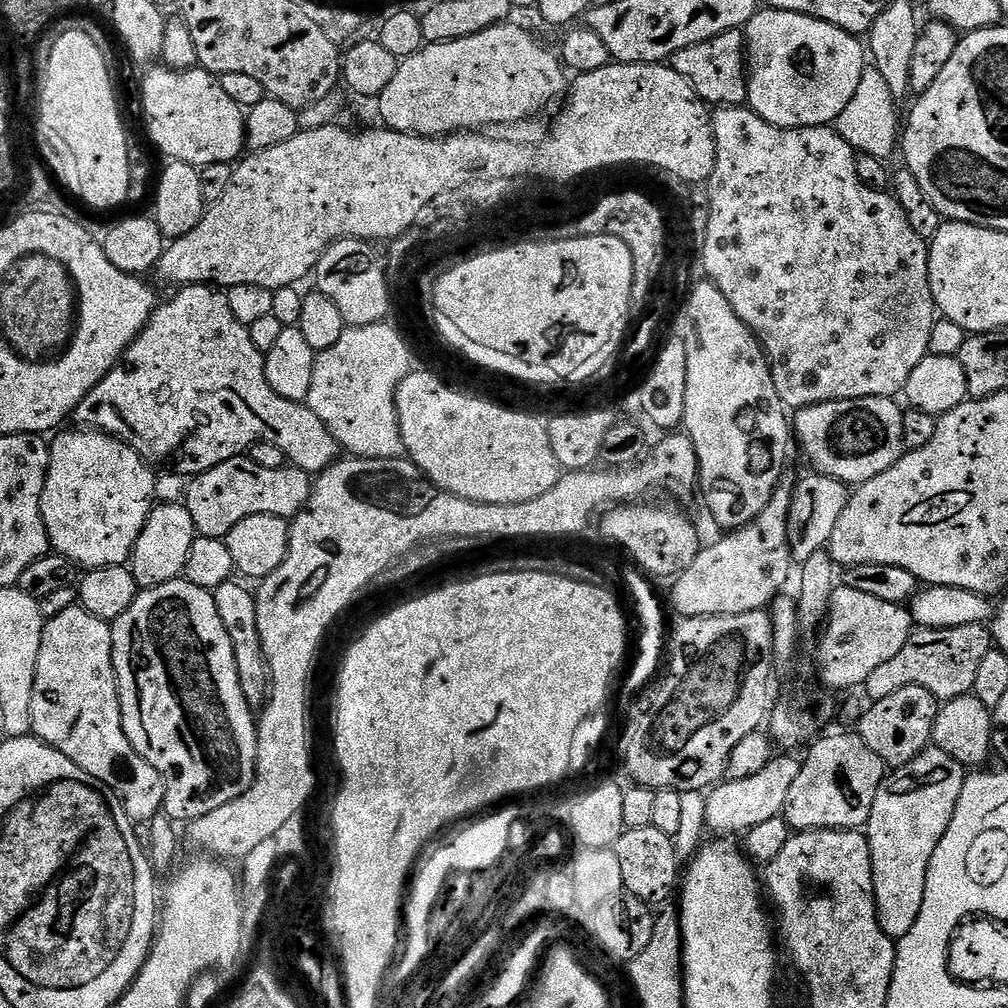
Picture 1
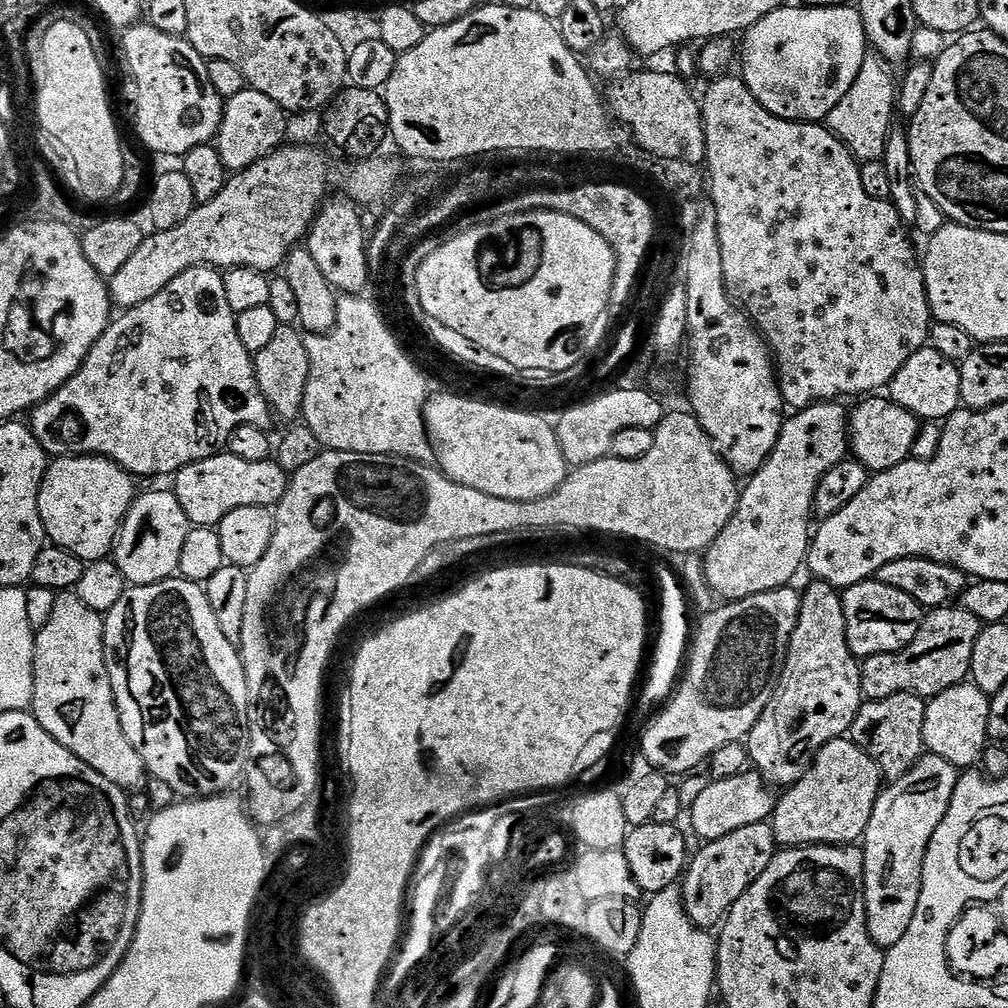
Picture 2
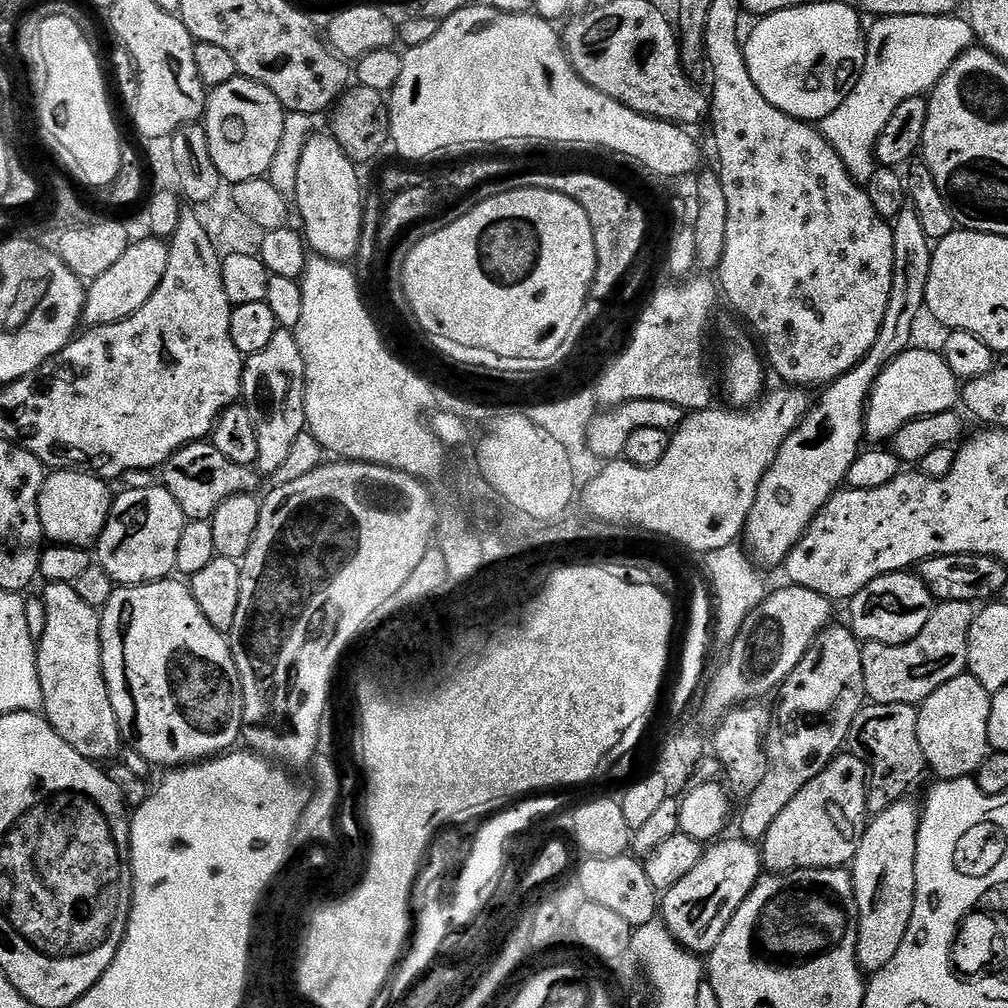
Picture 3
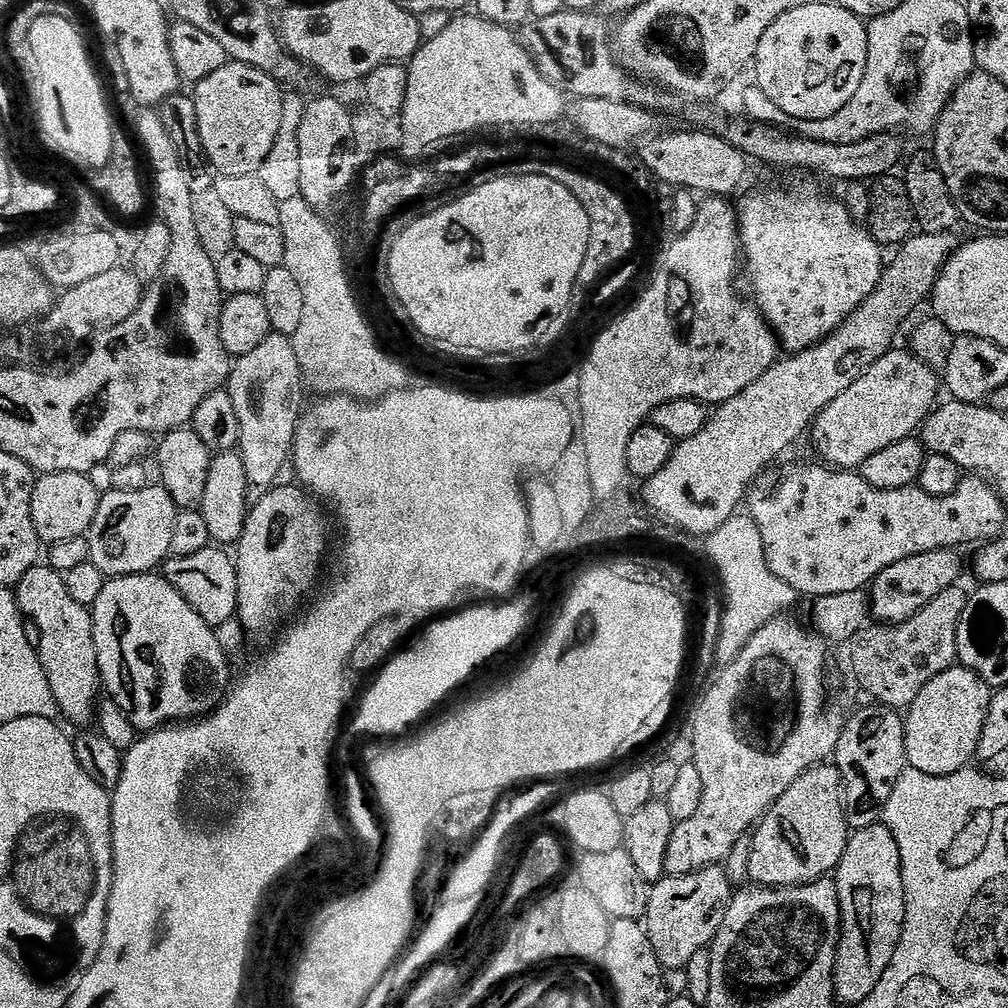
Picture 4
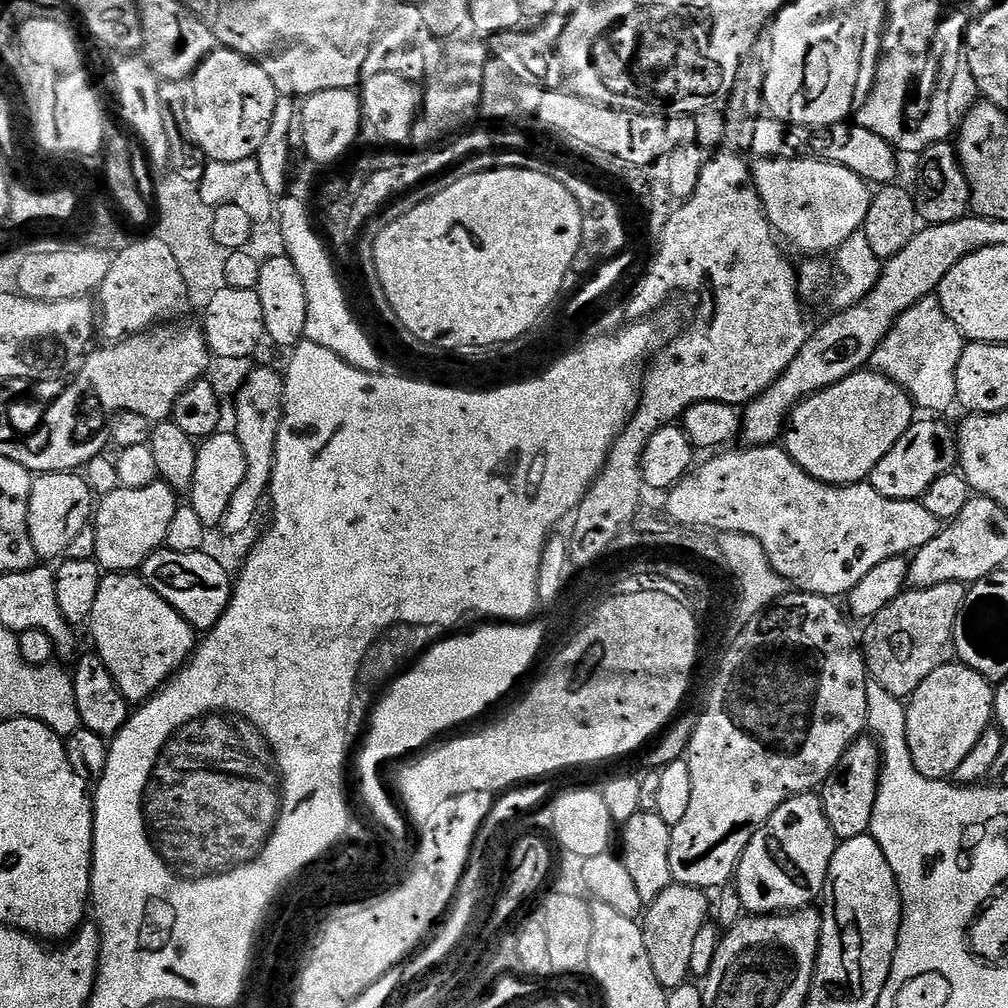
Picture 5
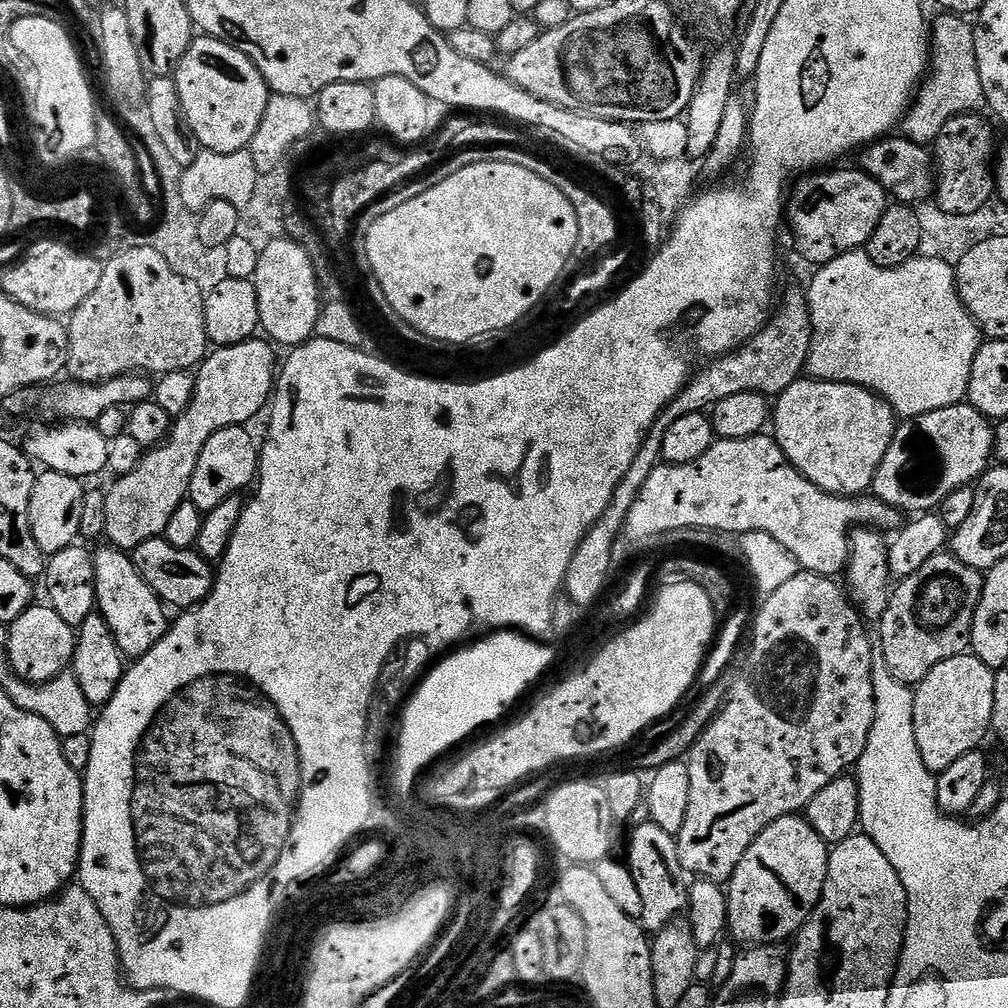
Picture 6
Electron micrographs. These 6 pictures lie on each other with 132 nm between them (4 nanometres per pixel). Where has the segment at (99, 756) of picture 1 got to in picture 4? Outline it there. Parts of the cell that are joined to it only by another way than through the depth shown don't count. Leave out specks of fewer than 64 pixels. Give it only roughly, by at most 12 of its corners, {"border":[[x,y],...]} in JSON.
{"border":[[51,566],[15,585],[44,672],[72,720],[102,692],[92,613]]}

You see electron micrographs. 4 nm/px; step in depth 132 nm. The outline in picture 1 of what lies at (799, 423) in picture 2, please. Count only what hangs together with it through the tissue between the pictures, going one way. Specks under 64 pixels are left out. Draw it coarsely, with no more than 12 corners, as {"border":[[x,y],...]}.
{"border":[[793,485],[677,576],[679,617],[763,611],[793,575]]}

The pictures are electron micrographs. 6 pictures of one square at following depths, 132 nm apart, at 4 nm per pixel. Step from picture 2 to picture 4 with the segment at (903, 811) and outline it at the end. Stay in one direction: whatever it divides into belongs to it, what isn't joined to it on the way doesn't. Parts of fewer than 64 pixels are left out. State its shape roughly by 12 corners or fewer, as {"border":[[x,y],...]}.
{"border":[[859,829],[834,873],[837,1001],[858,1006],[904,925],[900,851]]}

